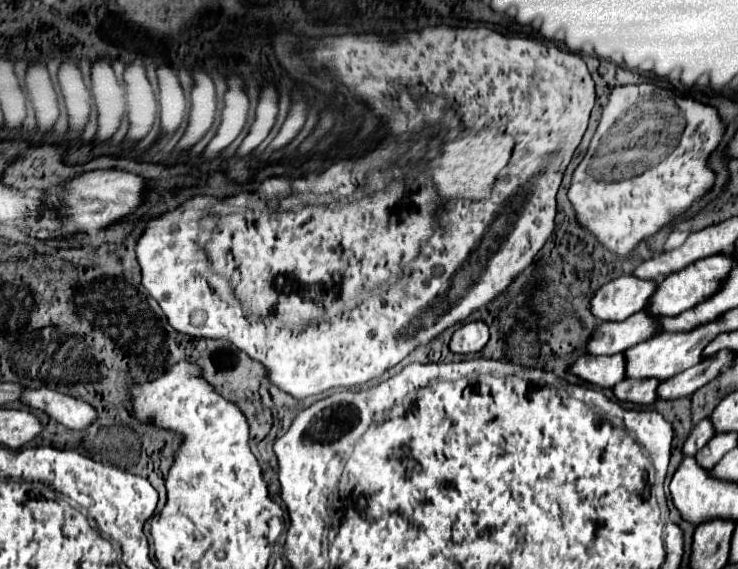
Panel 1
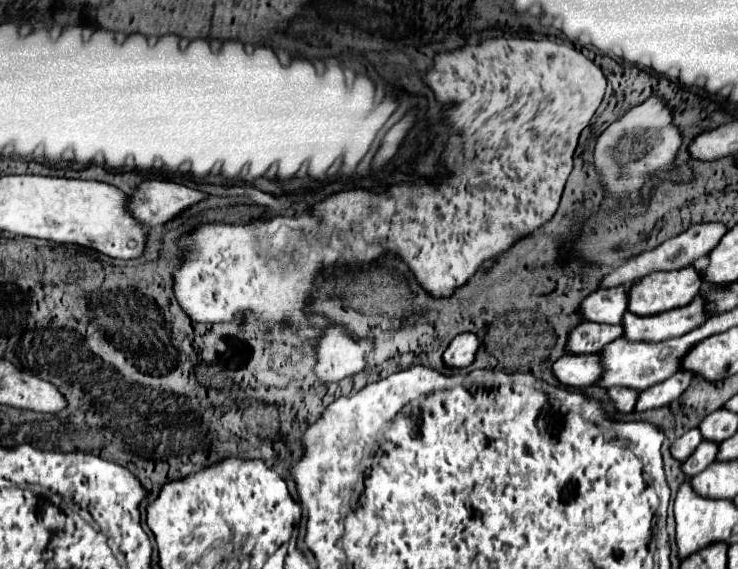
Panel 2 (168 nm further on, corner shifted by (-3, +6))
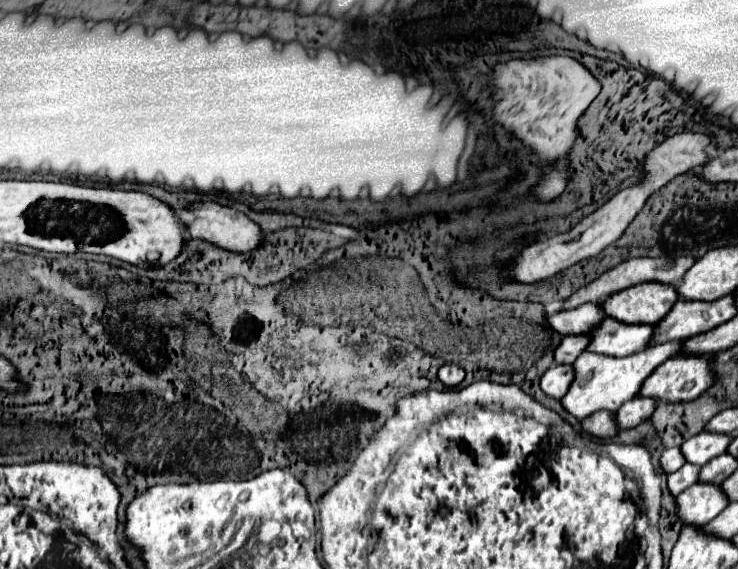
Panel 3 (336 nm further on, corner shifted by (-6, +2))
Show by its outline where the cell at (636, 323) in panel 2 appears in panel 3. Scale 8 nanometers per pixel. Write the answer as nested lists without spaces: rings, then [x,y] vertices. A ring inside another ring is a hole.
[[[606,317],[604,325],[596,327],[596,331],[590,331],[592,343],[588,345],[588,351],[626,357],[650,347],[654,331],[656,325],[628,325],[618,319]]]

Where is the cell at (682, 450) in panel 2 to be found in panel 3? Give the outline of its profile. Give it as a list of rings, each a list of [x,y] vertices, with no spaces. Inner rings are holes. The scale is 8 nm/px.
[[[676,447],[676,449],[664,449],[660,463],[662,463],[664,471],[674,473],[674,471],[678,471],[678,469],[686,463],[686,459],[682,459],[682,457],[684,457],[684,455],[682,455],[680,447]]]

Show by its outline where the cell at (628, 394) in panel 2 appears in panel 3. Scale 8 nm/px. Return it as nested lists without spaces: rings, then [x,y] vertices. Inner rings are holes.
[[[596,411],[596,413],[592,413],[590,417],[586,417],[582,421],[582,427],[584,427],[584,431],[588,431],[588,433],[592,433],[596,437],[602,437],[602,439],[614,437],[618,433],[616,413],[612,413],[612,411]]]

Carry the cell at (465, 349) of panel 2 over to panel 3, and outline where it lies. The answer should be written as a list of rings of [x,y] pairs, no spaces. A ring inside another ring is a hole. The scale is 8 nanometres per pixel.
[[[442,365],[438,371],[438,377],[444,385],[458,385],[464,379],[466,371],[460,365]]]

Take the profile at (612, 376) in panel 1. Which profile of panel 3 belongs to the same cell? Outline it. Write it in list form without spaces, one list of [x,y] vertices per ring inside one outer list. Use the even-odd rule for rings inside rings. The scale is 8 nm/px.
[[[552,365],[540,379],[540,387],[546,395],[562,399],[562,395],[568,393],[572,379],[576,377],[576,371],[572,365]]]

